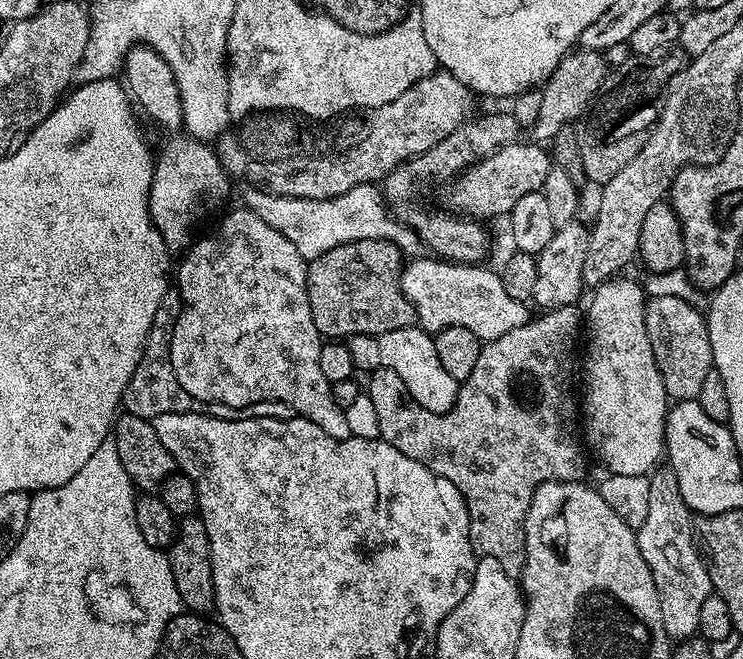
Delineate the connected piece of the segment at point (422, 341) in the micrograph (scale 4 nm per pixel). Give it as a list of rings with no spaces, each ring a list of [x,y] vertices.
[[[419,326],[390,330],[377,336],[350,336],[346,343],[354,358],[357,369],[368,368],[369,373],[382,370],[394,370],[398,378],[402,378],[404,391],[434,414],[448,412],[454,406],[458,391],[458,381],[450,378],[450,374],[438,359],[436,341]]]

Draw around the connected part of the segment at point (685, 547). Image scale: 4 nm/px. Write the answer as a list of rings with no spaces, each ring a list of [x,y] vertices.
[[[664,466],[648,476],[650,482],[650,514],[646,514],[646,522],[636,532],[638,550],[642,550],[642,558],[646,566],[650,566],[654,586],[658,590],[658,598],[662,606],[662,626],[666,626],[669,641],[679,642],[695,637],[698,633],[698,617],[702,615],[702,602],[713,595],[712,579],[708,573],[707,563],[698,547],[694,535],[694,516],[688,511],[682,498],[682,490],[678,490],[678,478],[671,468]]]

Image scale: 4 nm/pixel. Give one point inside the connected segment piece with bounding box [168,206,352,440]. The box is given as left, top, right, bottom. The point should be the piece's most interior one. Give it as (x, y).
(245, 334)

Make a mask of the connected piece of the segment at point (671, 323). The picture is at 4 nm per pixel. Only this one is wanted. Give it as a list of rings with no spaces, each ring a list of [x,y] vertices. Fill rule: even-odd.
[[[656,296],[645,303],[646,334],[654,350],[662,382],[666,386],[669,401],[695,400],[706,374],[714,371],[708,322],[703,311],[700,312],[688,300],[680,296]]]

